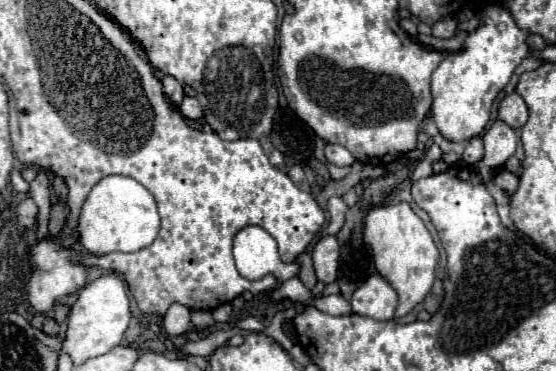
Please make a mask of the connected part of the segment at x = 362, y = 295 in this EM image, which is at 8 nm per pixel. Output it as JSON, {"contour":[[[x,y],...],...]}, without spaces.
{"contour":[[[372,274],[360,288],[356,288],[350,302],[354,314],[388,322],[394,318],[398,294],[380,274]]]}

